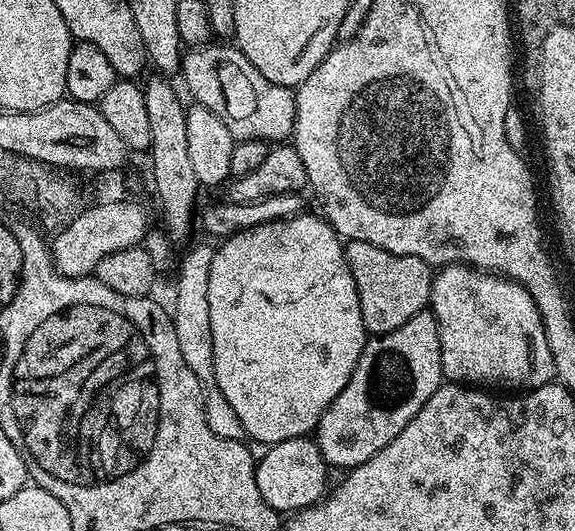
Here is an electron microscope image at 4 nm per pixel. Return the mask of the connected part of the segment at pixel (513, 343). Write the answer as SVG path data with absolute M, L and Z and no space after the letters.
M466 264L444 266L431 279L429 309L435 315L435 319L439 325L439 335L441 336L441 368L443 369L444 379L460 384L474 384L479 388L503 388L499 386L508 386L508 391L526 392L533 388L541 388L544 384L552 381L556 377L553 352L549 346L549 336L545 336L545 324L541 320L541 312L537 308L533 296L529 296L529 292L520 282L485 270L477 270Z

